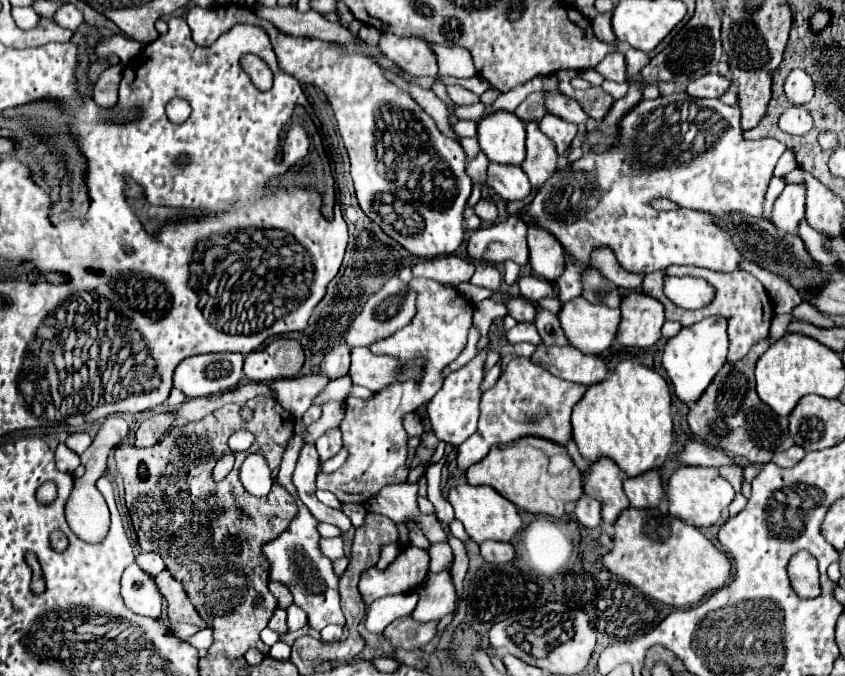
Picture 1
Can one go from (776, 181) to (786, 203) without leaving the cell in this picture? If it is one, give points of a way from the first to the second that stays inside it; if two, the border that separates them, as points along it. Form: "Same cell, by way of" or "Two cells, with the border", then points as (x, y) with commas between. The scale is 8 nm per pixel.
Two cells, with the border (770, 217), (775, 200), (785, 189), (786, 183)

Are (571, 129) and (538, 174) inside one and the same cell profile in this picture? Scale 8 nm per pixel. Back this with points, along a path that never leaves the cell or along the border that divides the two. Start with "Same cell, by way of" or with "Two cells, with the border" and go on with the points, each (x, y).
Two cells, with the border (538, 122), (539, 130), (541, 130), (541, 132), (543, 132), (545, 136), (548, 136), (551, 140), (553, 140), (557, 152), (560, 155)

